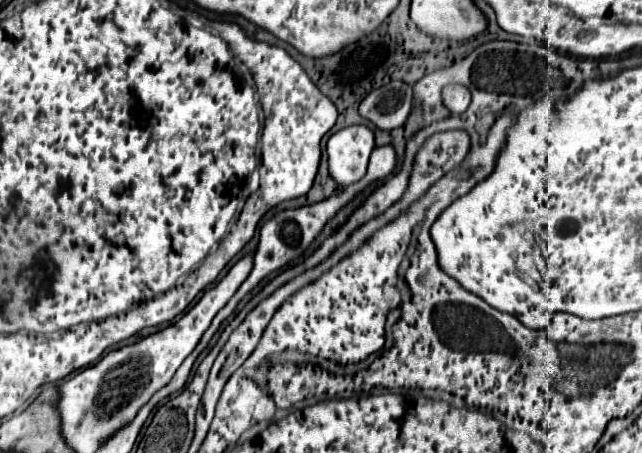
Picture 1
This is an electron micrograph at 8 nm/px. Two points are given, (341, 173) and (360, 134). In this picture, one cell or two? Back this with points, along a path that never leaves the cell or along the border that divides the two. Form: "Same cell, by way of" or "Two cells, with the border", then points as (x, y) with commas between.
Same cell, by way of (356, 146)

